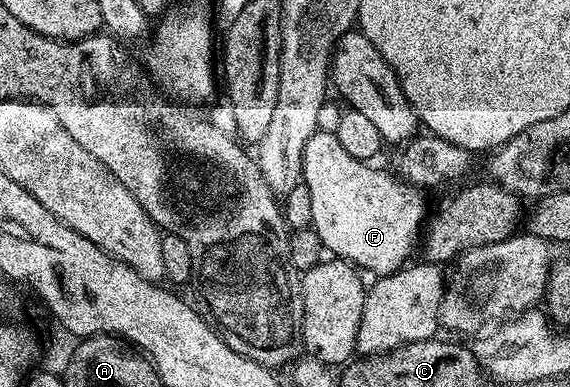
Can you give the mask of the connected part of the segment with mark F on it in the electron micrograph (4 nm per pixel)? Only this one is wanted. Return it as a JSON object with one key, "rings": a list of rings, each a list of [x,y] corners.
{"rings":[[[320,129],[313,133],[313,137],[309,137],[303,150],[301,182],[308,187],[312,205],[310,226],[314,228],[322,246],[328,252],[331,250],[332,256],[346,260],[356,268],[364,267],[365,270],[372,271],[372,276],[382,277],[392,275],[410,260],[407,258],[420,242],[429,210],[427,211],[427,203],[423,200],[424,192],[420,188],[404,183],[402,179],[386,170],[378,171],[373,166],[375,165],[370,162],[363,162],[345,153],[334,130]]]}

